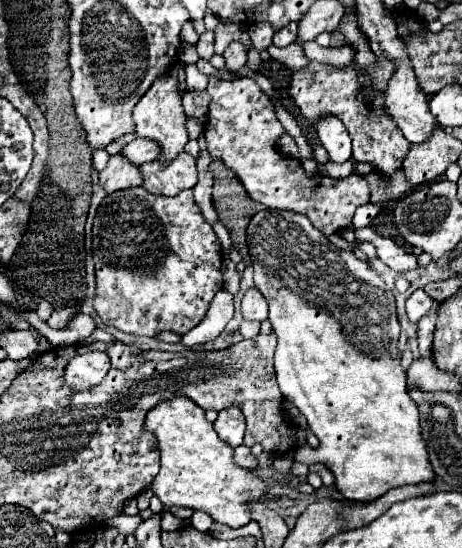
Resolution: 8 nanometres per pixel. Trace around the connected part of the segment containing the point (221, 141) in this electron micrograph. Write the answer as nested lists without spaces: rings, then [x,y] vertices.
[[[209,75],[207,93],[211,95],[211,113],[205,125],[207,149],[213,159],[221,159],[229,169],[237,173],[253,201],[263,203],[269,209],[297,211],[305,215],[323,235],[331,235],[349,227],[355,209],[369,203],[371,189],[365,177],[305,177],[301,161],[279,153],[277,137],[285,129],[275,117],[271,99],[251,77],[239,77],[231,81]]]

